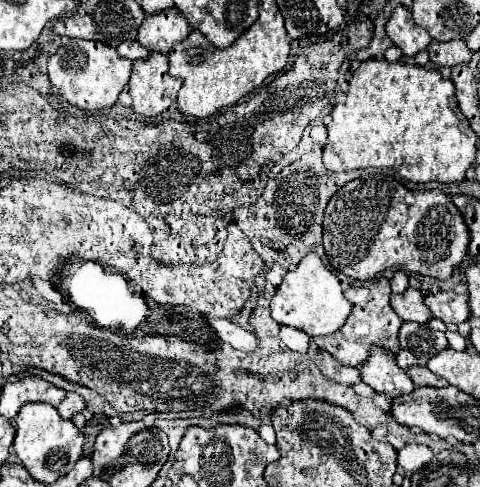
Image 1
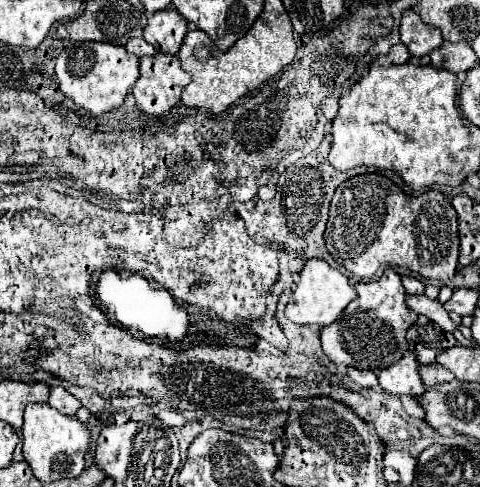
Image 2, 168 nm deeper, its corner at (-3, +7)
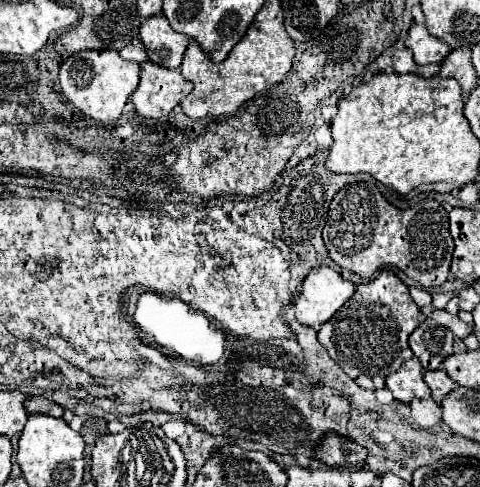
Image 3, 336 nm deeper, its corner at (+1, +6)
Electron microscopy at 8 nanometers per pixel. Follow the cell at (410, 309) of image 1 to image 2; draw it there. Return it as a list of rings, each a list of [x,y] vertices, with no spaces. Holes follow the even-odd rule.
[[[407,294],[407,296],[405,296],[405,304],[407,304],[415,314],[423,314],[423,316],[427,316],[429,320],[441,324],[441,328],[445,328],[445,330],[449,330],[449,332],[455,330],[455,324],[451,322],[449,314],[443,310],[443,306],[441,306],[439,300],[433,300],[433,298],[425,296],[425,294],[421,294],[421,296]]]

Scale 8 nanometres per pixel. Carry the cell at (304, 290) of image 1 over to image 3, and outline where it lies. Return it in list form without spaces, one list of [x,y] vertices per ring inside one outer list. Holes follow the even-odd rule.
[[[329,267],[313,269],[295,299],[295,319],[309,327],[319,327],[355,293],[355,285]]]

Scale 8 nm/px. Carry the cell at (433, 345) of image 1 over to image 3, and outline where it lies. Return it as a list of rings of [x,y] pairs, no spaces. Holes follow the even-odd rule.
[[[433,319],[423,321],[409,337],[409,347],[423,369],[439,369],[445,357],[453,355],[453,333]]]

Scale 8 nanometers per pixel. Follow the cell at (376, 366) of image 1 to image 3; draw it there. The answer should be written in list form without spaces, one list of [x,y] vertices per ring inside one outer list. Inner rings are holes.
[[[417,357],[405,361],[401,369],[385,379],[387,389],[401,403],[411,403],[413,399],[429,399],[431,389],[423,381],[423,367]]]

